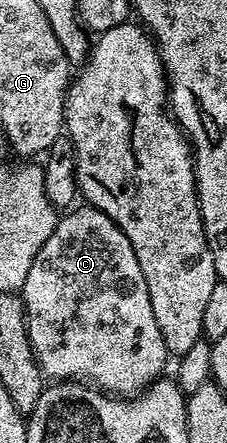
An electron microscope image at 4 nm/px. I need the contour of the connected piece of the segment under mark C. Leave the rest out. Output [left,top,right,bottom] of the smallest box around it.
[19,204,167,396]

